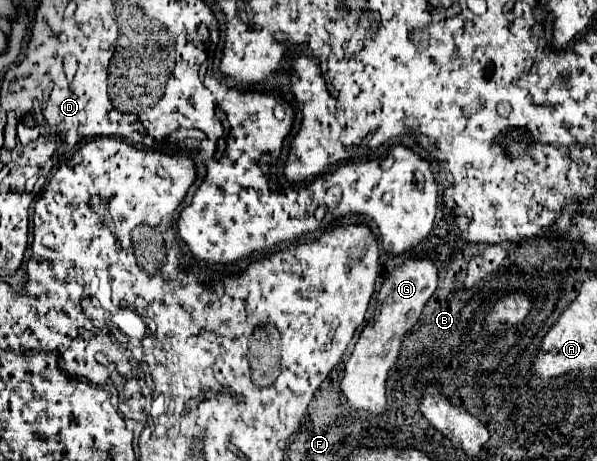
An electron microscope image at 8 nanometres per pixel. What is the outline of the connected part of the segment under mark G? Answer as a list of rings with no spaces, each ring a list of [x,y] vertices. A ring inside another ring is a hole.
[[[407,259],[399,265],[391,275],[385,277],[383,287],[377,295],[377,305],[361,331],[361,337],[345,363],[341,389],[347,397],[347,403],[355,409],[369,411],[373,415],[381,415],[387,407],[385,401],[385,381],[399,357],[399,345],[407,331],[419,321],[421,311],[429,297],[437,289],[437,265],[431,259]]]

